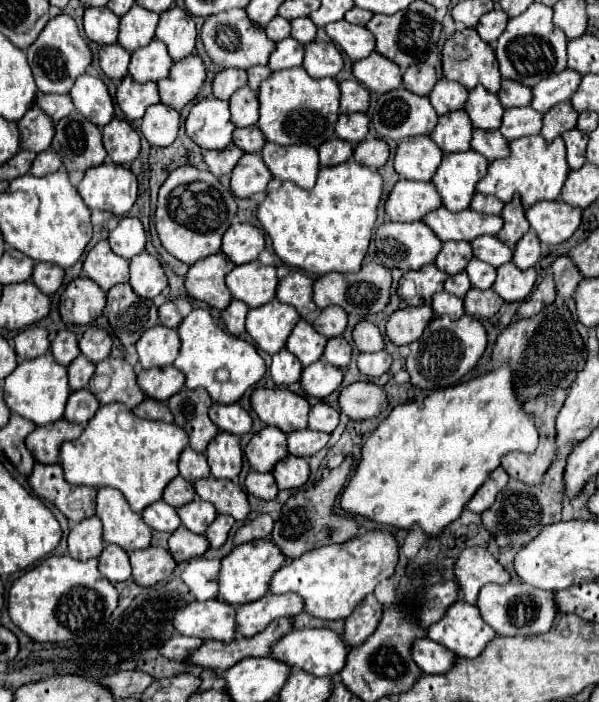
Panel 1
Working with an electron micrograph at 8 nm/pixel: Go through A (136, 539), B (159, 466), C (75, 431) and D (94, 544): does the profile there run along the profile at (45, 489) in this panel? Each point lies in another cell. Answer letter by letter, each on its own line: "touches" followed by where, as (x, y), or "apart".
A: touches (95, 501)
B: touches (74, 483)
C: touches (46, 464)
D: touches (83, 518)

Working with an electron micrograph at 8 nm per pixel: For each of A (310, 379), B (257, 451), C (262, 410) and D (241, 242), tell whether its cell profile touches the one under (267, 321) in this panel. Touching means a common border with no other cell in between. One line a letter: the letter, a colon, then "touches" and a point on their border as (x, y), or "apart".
A: apart
B: apart
C: apart
D: apart

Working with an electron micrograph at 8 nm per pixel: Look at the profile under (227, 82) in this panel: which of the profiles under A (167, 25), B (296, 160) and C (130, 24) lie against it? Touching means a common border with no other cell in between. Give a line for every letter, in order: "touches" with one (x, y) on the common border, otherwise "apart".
A: apart
B: apart
C: apart

